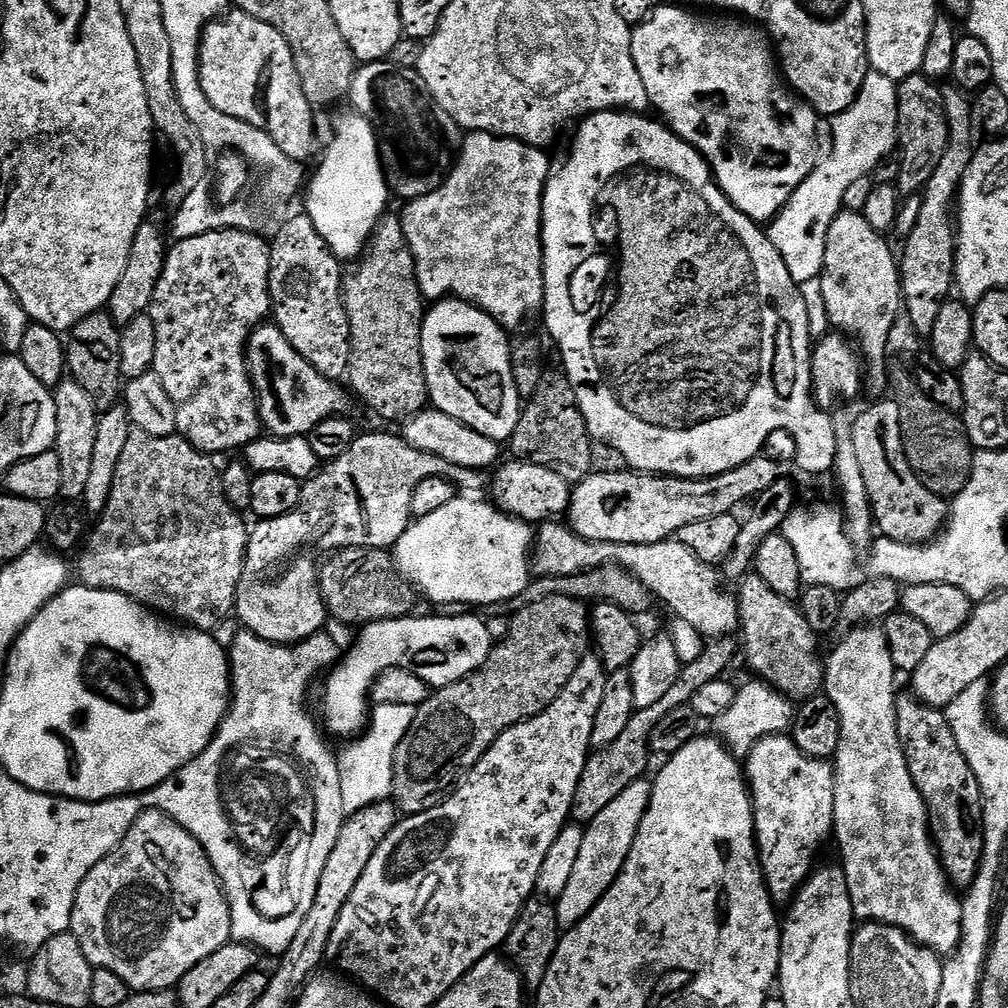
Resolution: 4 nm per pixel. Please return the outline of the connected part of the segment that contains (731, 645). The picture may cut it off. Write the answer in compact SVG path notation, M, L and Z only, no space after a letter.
M723 635L719 639L709 639L704 645L702 654L693 664L684 664L680 669L680 676L666 696L660 702L655 702L649 708L637 709L632 713L630 722L621 735L608 746L597 749L588 757L582 778L579 779L572 803L571 819L580 824L589 824L596 815L612 803L626 788L641 781L648 768L648 756L651 757L650 737L660 720L676 712L675 708L691 705L694 694L702 686L719 681L724 671L732 664L732 659L738 656L738 644L731 635Z

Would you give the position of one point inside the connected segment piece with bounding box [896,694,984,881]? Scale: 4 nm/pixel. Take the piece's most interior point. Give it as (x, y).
(951, 792)

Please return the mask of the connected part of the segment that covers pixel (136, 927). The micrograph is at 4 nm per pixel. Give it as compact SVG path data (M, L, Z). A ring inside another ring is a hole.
M151 808L137 818L134 826L127 832L126 838L119 846L106 858L102 858L102 862L98 862L98 866L91 868L84 881L80 883L80 888L76 892L76 905L72 911L70 931L80 940L81 948L94 969L109 968L118 979L133 984L131 987L136 990L172 990L177 987L188 971L194 969L194 966L203 959L209 958L219 948L231 943L234 925L231 922L231 908L226 893L201 844L182 825L178 825L164 812L157 808Z

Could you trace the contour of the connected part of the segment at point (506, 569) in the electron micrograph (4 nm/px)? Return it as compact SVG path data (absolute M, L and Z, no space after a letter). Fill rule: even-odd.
M457 498L446 502L434 514L413 519L407 530L394 545L397 573L404 576L425 596L436 604L500 604L518 598L530 581L528 551L532 548L533 529L523 520L500 511L495 503L480 498Z

